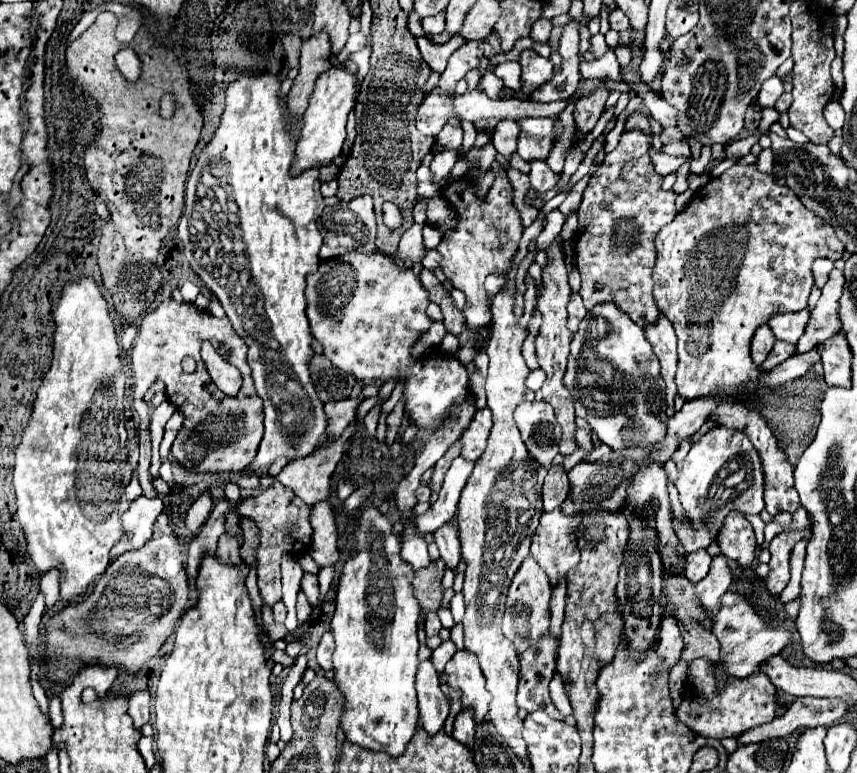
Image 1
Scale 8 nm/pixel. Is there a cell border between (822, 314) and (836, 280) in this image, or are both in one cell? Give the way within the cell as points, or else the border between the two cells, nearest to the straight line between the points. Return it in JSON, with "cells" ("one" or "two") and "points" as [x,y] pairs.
{"cells":"one","points":[[830,297]]}

